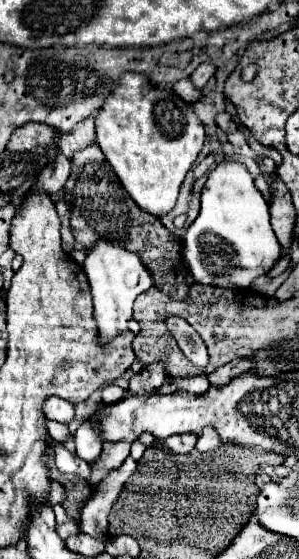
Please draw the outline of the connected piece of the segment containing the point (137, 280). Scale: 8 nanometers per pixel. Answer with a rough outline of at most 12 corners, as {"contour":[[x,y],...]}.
{"contour":[[111,242],[87,250],[101,348],[129,328],[153,286],[137,254]]}

